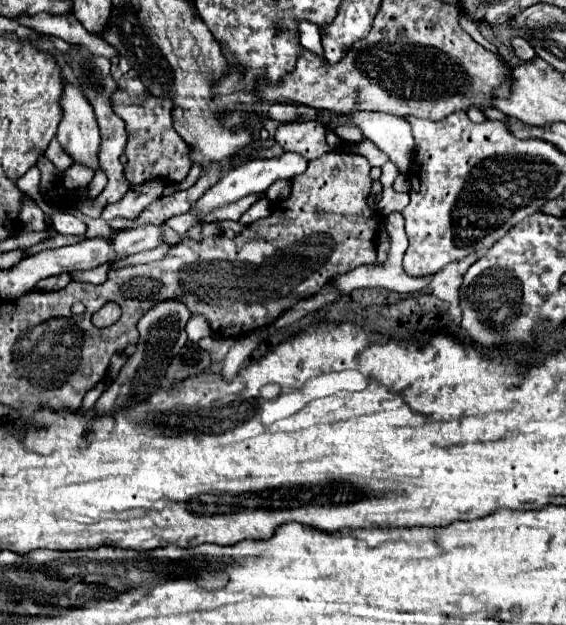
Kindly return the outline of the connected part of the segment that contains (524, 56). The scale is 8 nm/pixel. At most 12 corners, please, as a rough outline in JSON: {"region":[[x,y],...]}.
{"region":[[513,38],[513,50],[521,60],[533,60],[535,50],[525,38]]}

